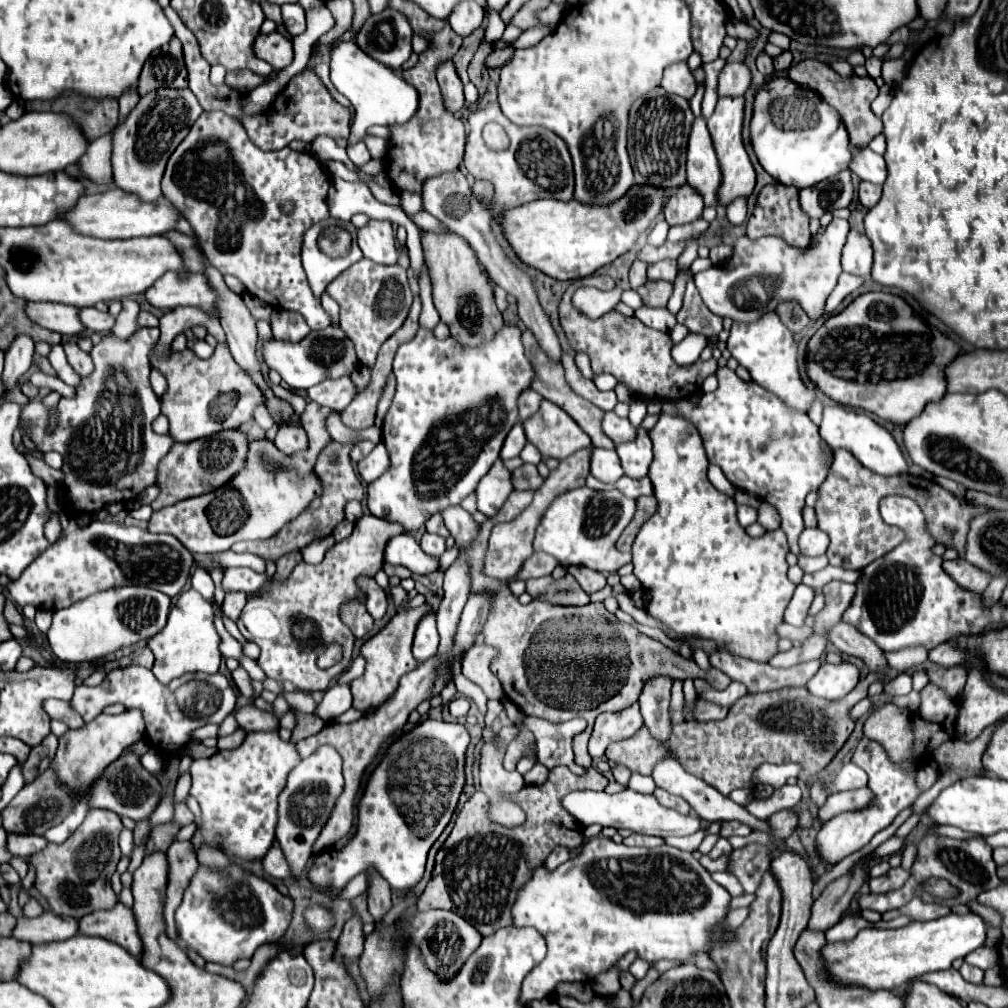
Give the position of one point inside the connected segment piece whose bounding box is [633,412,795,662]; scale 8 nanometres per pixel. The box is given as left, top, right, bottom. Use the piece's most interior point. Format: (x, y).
(705, 576)

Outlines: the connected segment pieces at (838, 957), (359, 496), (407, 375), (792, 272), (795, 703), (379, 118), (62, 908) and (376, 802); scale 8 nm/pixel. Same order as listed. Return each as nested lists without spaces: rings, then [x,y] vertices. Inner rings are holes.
[[[949,914],[929,922],[911,922],[897,930],[865,928],[853,940],[827,944],[823,948],[823,960],[829,974],[841,984],[867,986],[869,990],[903,990],[907,982],[919,978],[919,974],[947,970],[953,960],[965,958],[969,952],[985,946],[987,930],[981,916]]]
[[[331,440],[319,452],[317,462],[315,462],[315,474],[321,478],[321,482],[325,486],[323,496],[317,498],[299,518],[295,518],[295,522],[289,522],[279,534],[275,534],[275,538],[269,538],[267,542],[239,542],[239,544],[233,546],[233,552],[249,552],[249,554],[261,556],[263,560],[279,560],[281,556],[285,556],[289,552],[301,552],[311,542],[331,536],[335,526],[345,520],[345,504],[351,502],[351,500],[359,500],[361,502],[365,498],[365,490],[363,490],[361,478],[359,478],[355,466],[351,462],[351,450],[353,450],[355,444],[357,444],[357,440],[347,442],[347,444]],[[329,452],[337,452],[337,456],[339,456],[337,464],[329,462]]]
[[[509,324],[493,340],[479,346],[463,346],[451,336],[439,340],[433,330],[419,328],[413,340],[399,346],[393,372],[397,376],[397,392],[387,424],[383,422],[383,442],[391,454],[391,468],[369,484],[367,506],[377,518],[401,522],[405,532],[411,532],[443,510],[443,506],[459,504],[477,488],[479,480],[499,458],[505,436],[519,422],[517,400],[521,392],[531,388],[537,374],[525,356],[521,330]]]
[[[833,218],[819,238],[817,246],[809,252],[795,250],[787,246],[781,238],[759,238],[759,242],[747,240],[741,236],[735,244],[733,258],[723,265],[712,265],[705,272],[695,276],[697,290],[705,302],[705,306],[717,316],[729,316],[731,320],[751,322],[765,314],[767,310],[775,310],[783,300],[797,300],[803,310],[817,320],[823,312],[827,296],[835,290],[837,278],[841,274],[841,250],[845,246],[845,238],[849,232],[849,222]]]
[[[889,668],[885,674],[869,672],[865,678],[859,680],[859,684],[847,696],[835,702],[811,696],[805,686],[781,688],[781,690],[773,690],[765,694],[747,694],[739,702],[733,704],[725,720],[719,720],[719,722],[689,720],[679,726],[673,726],[671,742],[667,746],[655,746],[655,740],[651,738],[649,730],[643,726],[633,738],[623,740],[623,742],[613,742],[607,748],[605,756],[609,762],[623,764],[631,772],[651,774],[655,762],[659,762],[659,754],[663,754],[663,750],[675,750],[675,754],[679,754],[679,760],[683,762],[683,768],[687,772],[695,774],[697,778],[707,780],[707,784],[717,788],[723,796],[729,796],[729,792],[737,788],[753,788],[751,786],[753,772],[763,762],[769,762],[769,764],[799,762],[803,764],[801,774],[817,774],[831,762],[831,758],[839,752],[839,748],[851,736],[855,722],[847,718],[847,712],[859,700],[867,697],[869,684],[875,681],[887,683],[899,674],[901,672],[895,668]],[[801,708],[805,716],[797,714],[797,710]],[[781,714],[785,714],[783,726],[777,724]]]
[[[351,40],[339,42],[331,48],[331,82],[355,108],[355,122],[351,126],[355,138],[361,138],[369,126],[405,124],[419,110],[419,92],[401,76],[401,70],[369,58],[369,54],[363,54],[363,50]]]
[[[95,808],[63,844],[47,844],[43,854],[33,856],[37,868],[35,888],[55,914],[79,920],[89,912],[111,910],[117,904],[117,894],[111,890],[111,876],[121,858],[117,844],[121,826],[121,818],[115,812]]]
[[[423,720],[411,732],[401,734],[389,746],[381,764],[373,770],[363,798],[357,804],[357,834],[349,840],[347,846],[341,850],[327,850],[317,856],[313,868],[309,870],[309,882],[317,888],[345,888],[345,884],[356,875],[373,867],[391,884],[393,890],[409,890],[413,888],[425,872],[427,852],[433,842],[441,836],[445,826],[449,824],[459,794],[465,784],[463,774],[463,760],[465,748],[469,744],[469,732],[463,724],[457,722],[437,722],[437,720]]]

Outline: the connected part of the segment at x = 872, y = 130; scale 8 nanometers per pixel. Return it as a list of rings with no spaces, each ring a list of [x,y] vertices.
[[[803,60],[803,62],[799,62],[799,64],[795,64],[795,66],[789,68],[789,78],[791,78],[795,84],[799,84],[799,86],[807,86],[809,90],[817,92],[829,106],[833,106],[833,108],[839,112],[839,116],[841,116],[841,120],[843,120],[847,132],[849,132],[851,146],[853,146],[855,150],[867,148],[869,142],[871,142],[877,134],[881,134],[883,122],[881,122],[881,118],[875,116],[873,110],[871,110],[871,102],[877,98],[879,88],[877,88],[877,84],[875,84],[875,80],[873,80],[871,76],[865,76],[865,78],[855,76],[855,74],[853,74],[853,76],[839,76],[837,72],[833,72],[833,70],[831,70],[827,64],[823,64],[823,62]]]

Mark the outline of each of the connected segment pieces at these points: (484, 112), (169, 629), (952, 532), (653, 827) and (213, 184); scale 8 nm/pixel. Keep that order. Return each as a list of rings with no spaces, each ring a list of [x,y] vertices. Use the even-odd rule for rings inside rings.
[[[489,102],[483,108],[469,112],[467,116],[467,146],[465,146],[465,166],[477,180],[489,180],[495,186],[493,198],[493,214],[523,206],[537,198],[557,198],[571,200],[573,198],[573,162],[567,150],[567,144],[551,130],[543,126],[515,126],[509,122],[499,102]],[[487,122],[497,122],[505,128],[511,144],[503,152],[487,148],[481,132]]]
[[[195,590],[181,592],[179,600],[171,608],[167,626],[147,640],[147,646],[155,654],[153,674],[159,682],[171,682],[187,672],[207,672],[215,674],[219,670],[221,652],[219,652],[219,634],[213,626],[213,608],[209,602],[203,602],[201,594]]]
[[[845,448],[835,450],[835,460],[833,466],[829,470],[829,476],[825,478],[825,482],[819,488],[819,500],[815,506],[817,512],[817,520],[819,520],[819,528],[823,532],[829,534],[829,550],[827,550],[827,558],[831,566],[839,566],[839,568],[847,568],[847,570],[863,570],[867,564],[871,564],[873,560],[885,556],[887,552],[891,552],[901,540],[903,540],[903,532],[895,526],[889,526],[881,520],[879,514],[879,500],[885,496],[907,496],[913,498],[919,506],[921,512],[925,514],[927,520],[927,528],[933,532],[937,542],[943,542],[947,548],[957,548],[959,554],[963,554],[963,538],[967,534],[967,522],[971,518],[971,514],[979,514],[979,510],[987,510],[981,506],[971,506],[967,502],[959,502],[953,494],[949,494],[947,490],[939,488],[935,482],[919,478],[919,476],[911,476],[911,474],[901,474],[901,476],[879,476],[873,474],[871,470],[867,470],[865,466],[861,466],[857,462],[855,456],[851,456],[851,452],[847,452]]]
[[[625,788],[619,794],[605,794],[605,792],[571,792],[563,798],[563,806],[575,816],[575,820],[581,826],[589,824],[601,824],[601,826],[611,826],[611,828],[625,828],[637,834],[647,834],[647,836],[689,836],[701,830],[701,820],[693,814],[681,814],[677,810],[669,810],[659,804],[659,800],[653,794],[639,794],[629,788]]]
[[[209,110],[197,118],[185,140],[169,158],[161,180],[161,190],[165,198],[171,198],[171,202],[183,210],[183,216],[191,224],[201,252],[211,266],[215,266],[223,276],[231,274],[239,278],[249,294],[265,300],[273,308],[285,308],[303,314],[311,330],[323,330],[331,326],[331,316],[323,310],[307,282],[307,276],[303,274],[301,242],[303,230],[307,230],[307,226],[329,216],[329,184],[331,180],[325,168],[315,156],[295,152],[291,148],[263,152],[247,138],[247,132],[243,126],[239,126],[239,122],[235,122],[235,118],[221,110]]]

